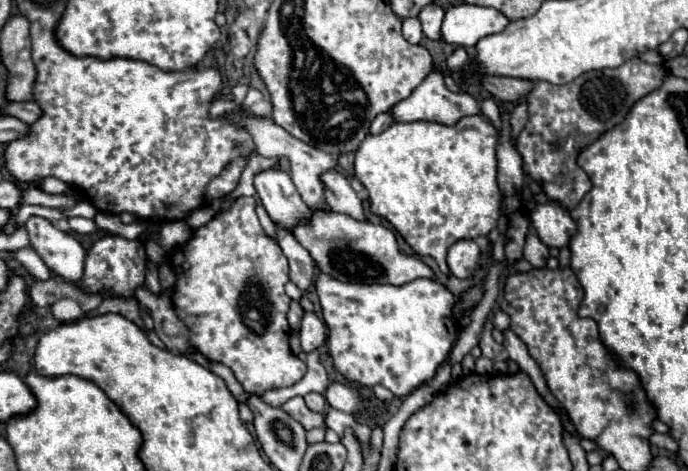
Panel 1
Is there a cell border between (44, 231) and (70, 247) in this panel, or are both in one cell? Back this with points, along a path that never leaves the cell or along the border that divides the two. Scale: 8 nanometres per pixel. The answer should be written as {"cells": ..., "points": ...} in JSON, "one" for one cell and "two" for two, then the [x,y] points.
{"cells":"one","points":[[56,241]]}

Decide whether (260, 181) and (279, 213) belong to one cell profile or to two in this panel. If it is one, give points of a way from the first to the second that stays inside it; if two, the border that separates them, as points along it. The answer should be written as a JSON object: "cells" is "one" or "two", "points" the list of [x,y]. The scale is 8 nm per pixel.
{"cells":"one","points":[[268,181]]}

